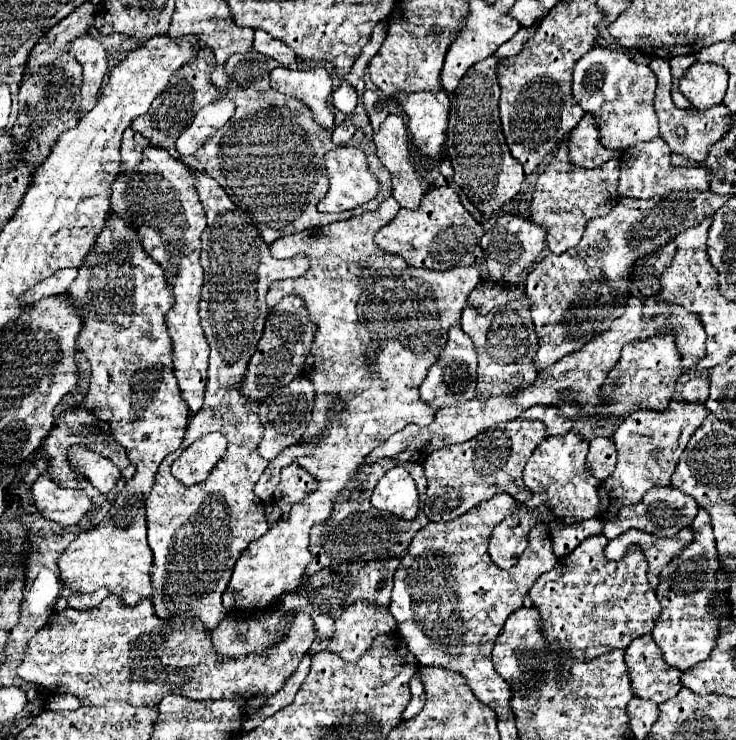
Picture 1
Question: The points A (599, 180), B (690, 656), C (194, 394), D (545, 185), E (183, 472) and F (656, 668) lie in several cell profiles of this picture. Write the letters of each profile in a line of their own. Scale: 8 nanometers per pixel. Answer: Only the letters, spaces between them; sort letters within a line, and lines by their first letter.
A D
B
C
E
F

